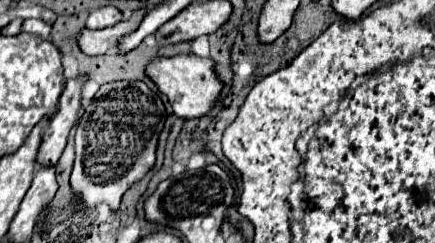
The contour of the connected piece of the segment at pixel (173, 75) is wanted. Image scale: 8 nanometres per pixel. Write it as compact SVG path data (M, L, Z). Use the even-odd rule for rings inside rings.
M177 54L171 58L159 58L147 64L145 74L155 82L155 86L169 98L169 104L175 112L175 116L189 120L189 118L199 118L211 110L215 104L219 92L221 92L221 82L215 76L213 70L213 60L211 58L201 58L195 54Z

